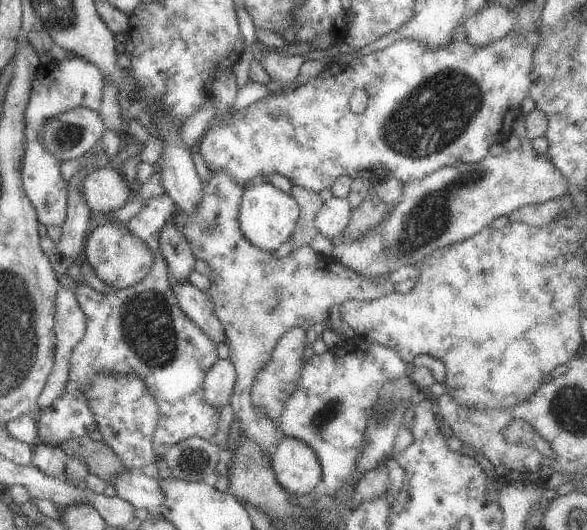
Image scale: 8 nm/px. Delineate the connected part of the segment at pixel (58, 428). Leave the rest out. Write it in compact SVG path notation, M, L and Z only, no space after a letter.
M164 193L146 199L142 210L125 224L128 232L146 244L153 254L153 263L144 278L123 289L111 287L107 294L82 283L75 286L74 304L80 307L87 323L82 338L69 356L68 382L64 390L52 404L39 410L34 443L54 447L96 429L94 417L83 397L83 390L91 385L91 378L96 373L134 375L146 385L159 408L157 427L152 436L152 448L158 458L186 437L212 439L218 426L219 410L204 402L198 393L206 371L217 359L217 344L178 308L167 277L166 263L157 249L160 229L175 211L174 203Z

